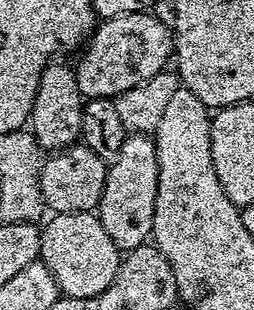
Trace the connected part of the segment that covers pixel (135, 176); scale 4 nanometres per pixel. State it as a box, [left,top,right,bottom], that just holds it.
[98,134,158,254]

